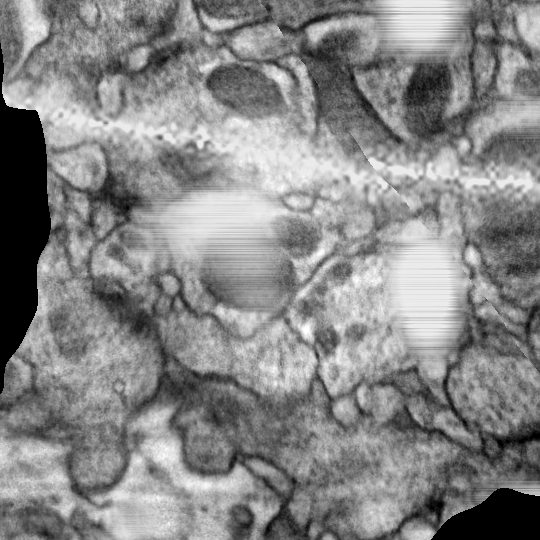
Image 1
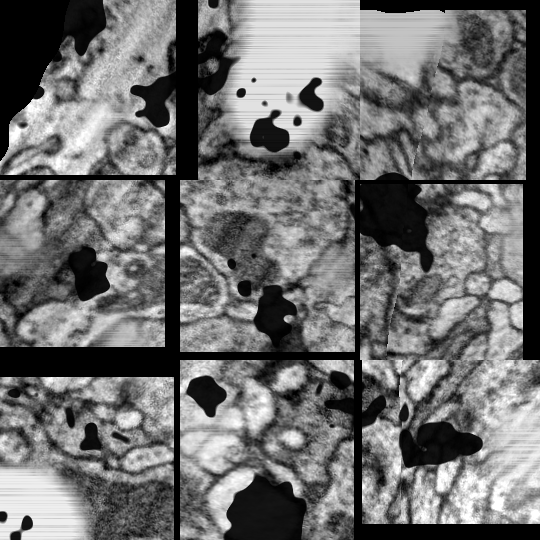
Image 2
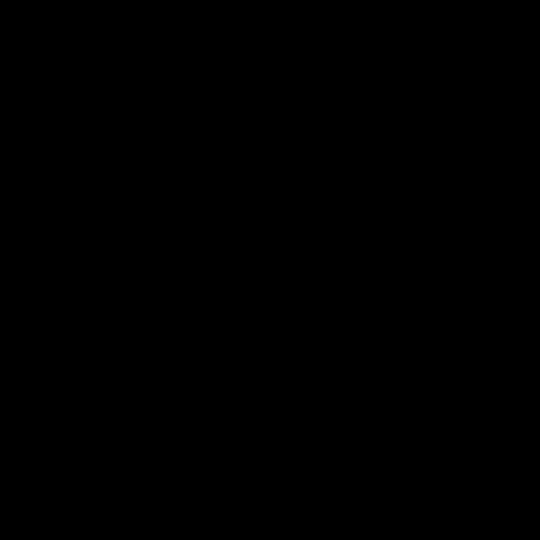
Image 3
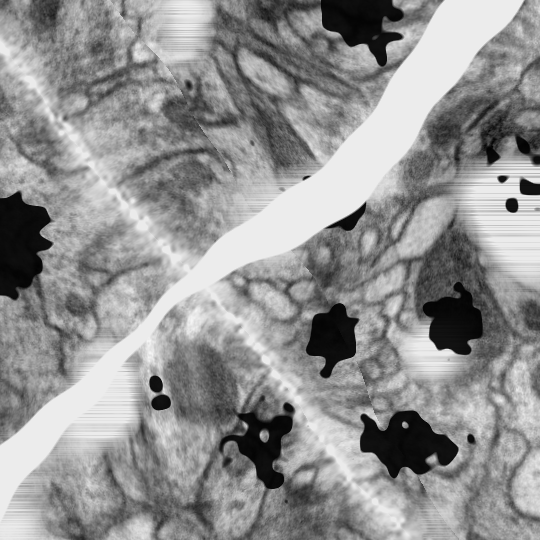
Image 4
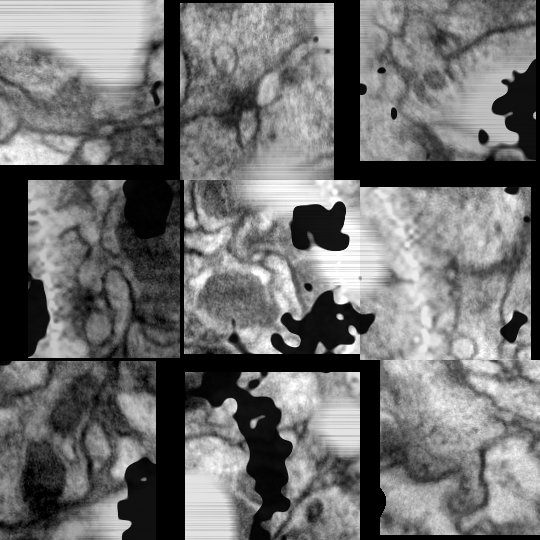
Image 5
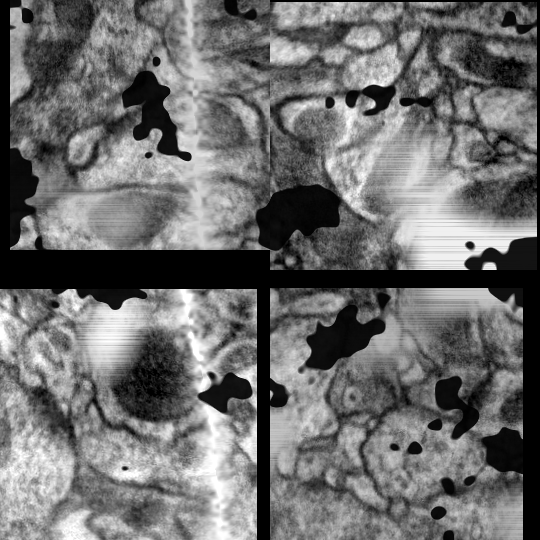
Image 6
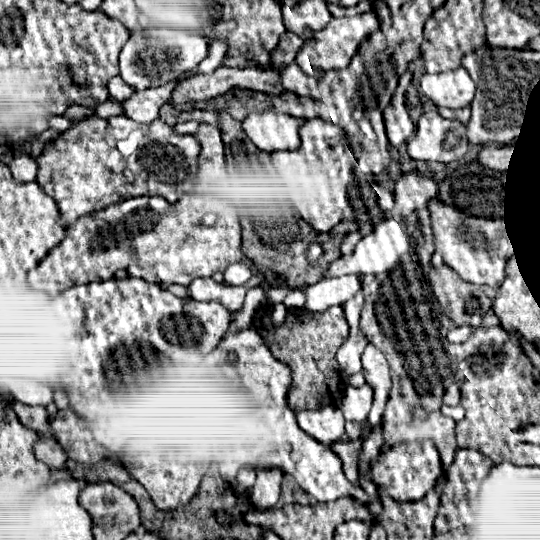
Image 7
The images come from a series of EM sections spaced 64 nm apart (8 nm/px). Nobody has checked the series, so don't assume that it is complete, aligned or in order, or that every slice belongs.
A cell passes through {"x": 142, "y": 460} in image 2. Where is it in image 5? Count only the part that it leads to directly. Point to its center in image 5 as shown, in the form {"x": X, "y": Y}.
{"x": 118, "y": 291}

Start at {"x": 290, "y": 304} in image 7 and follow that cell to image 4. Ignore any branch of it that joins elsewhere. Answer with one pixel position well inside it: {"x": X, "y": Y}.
{"x": 345, "y": 298}

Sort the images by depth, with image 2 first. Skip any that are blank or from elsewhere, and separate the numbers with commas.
2, 4, 7, 5, 1, 6

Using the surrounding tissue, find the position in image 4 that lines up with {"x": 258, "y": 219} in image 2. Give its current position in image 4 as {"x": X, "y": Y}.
{"x": 185, "y": 359}

